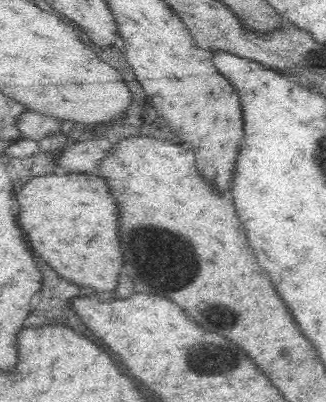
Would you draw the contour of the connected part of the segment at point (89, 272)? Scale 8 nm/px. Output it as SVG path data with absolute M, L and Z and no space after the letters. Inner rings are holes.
M65 173L65 176L55 174L47 174L45 176L35 176L19 194L17 194L17 204L19 204L19 224L21 228L27 232L29 240L31 240L31 246L33 250L63 278L75 282L75 284L85 284L92 289L92 293L105 290L115 290L117 288L117 282L119 282L119 272L123 268L123 254L121 254L121 242L119 242L119 224L117 224L117 218L119 218L119 208L117 208L117 200L115 200L115 194L111 192L111 188L107 186L107 182L99 176L95 176L92 173Z

